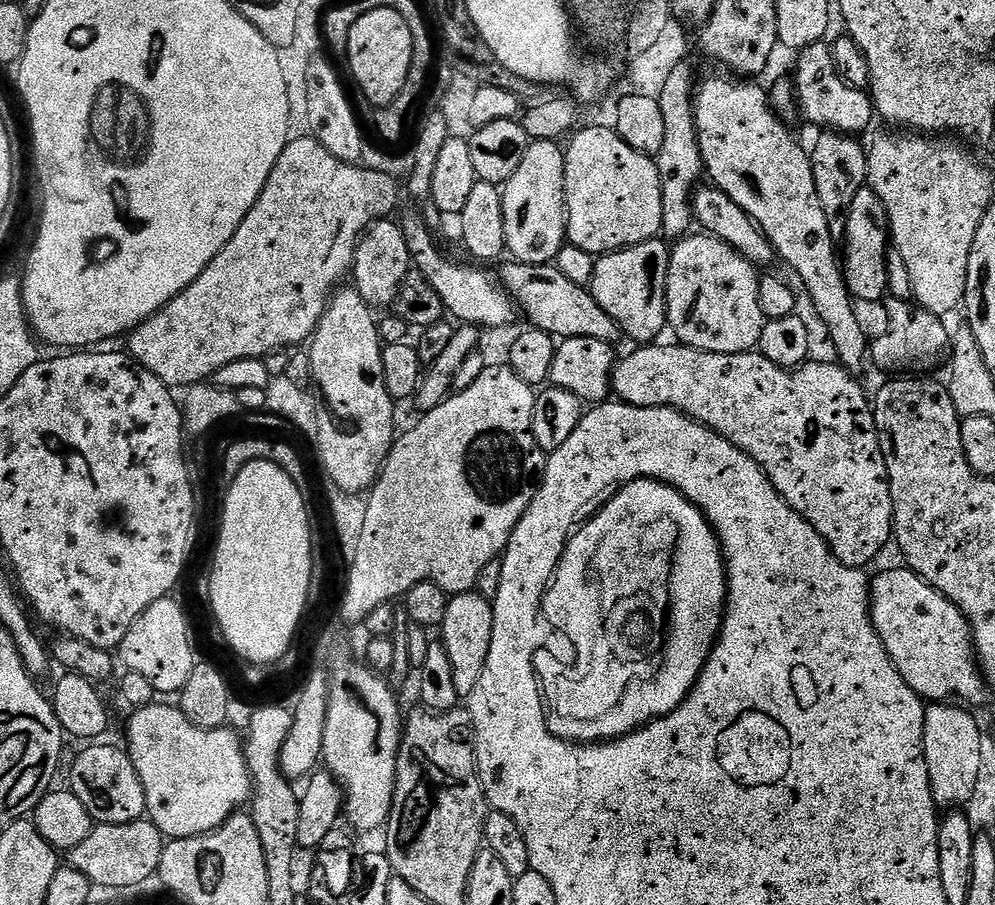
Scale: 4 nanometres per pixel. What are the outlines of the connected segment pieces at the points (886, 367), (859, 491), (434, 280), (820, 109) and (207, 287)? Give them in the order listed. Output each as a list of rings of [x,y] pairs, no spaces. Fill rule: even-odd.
[[[889,297],[885,301],[886,320],[881,333],[869,343],[869,359],[875,366],[888,373],[890,376],[902,376],[905,374],[924,374],[926,370],[934,369],[947,355],[950,348],[950,332],[947,332],[945,321],[934,314],[930,314],[924,308],[912,303]]]
[[[653,342],[647,346],[633,347],[634,350],[629,356],[621,355],[617,359],[612,369],[612,392],[615,399],[625,404],[633,404],[639,408],[677,408],[680,412],[685,412],[692,420],[704,424],[710,430],[717,432],[722,438],[726,438],[734,446],[738,446],[738,450],[742,450],[747,456],[754,458],[754,462],[760,464],[760,469],[770,478],[774,490],[778,490],[778,494],[782,494],[782,498],[787,504],[795,512],[802,514],[802,518],[806,518],[806,522],[810,522],[810,526],[814,526],[814,530],[818,530],[818,534],[822,534],[822,538],[828,544],[828,549],[838,558],[838,562],[842,562],[846,566],[867,569],[869,567],[868,563],[893,539],[892,495],[890,494],[886,462],[880,453],[874,408],[870,403],[869,393],[867,396],[860,389],[860,384],[856,381],[857,377],[836,362],[831,362],[832,364],[805,362],[799,368],[793,370],[770,362],[756,350],[743,352],[742,354],[710,354],[702,350],[685,348],[679,342],[671,342],[672,344],[660,343]]]
[[[406,213],[404,217],[399,217],[398,223],[400,229],[404,231],[406,250],[410,250],[412,268],[419,275],[424,276],[426,282],[430,282],[430,286],[434,286],[434,290],[438,290],[438,298],[442,298],[445,313],[453,321],[460,320],[456,322],[461,325],[474,324],[481,330],[504,328],[513,322],[514,314],[516,315],[515,304],[511,300],[511,296],[498,283],[495,275],[487,276],[480,269],[483,267],[476,266],[472,276],[468,276],[467,270],[462,265],[447,260],[436,249],[436,244],[432,241],[432,236],[428,233],[428,228],[424,225],[424,220],[418,213]]]
[[[821,42],[811,44],[799,49],[796,60],[796,80],[794,79],[794,96],[798,101],[798,112],[801,112],[812,124],[817,124],[817,129],[831,130],[833,132],[843,132],[845,134],[861,134],[874,121],[874,109],[872,107],[872,97],[867,91],[859,88],[850,88],[848,83],[840,77],[838,70],[834,66],[831,47],[827,43]]]
[[[303,135],[298,137],[297,140],[296,137],[289,139],[274,166],[274,170],[270,170],[270,178],[266,182],[262,194],[256,199],[256,204],[250,210],[250,214],[246,214],[246,218],[238,226],[234,238],[230,238],[230,242],[226,242],[226,246],[216,255],[214,262],[210,262],[210,266],[206,266],[206,270],[202,270],[202,274],[198,274],[198,278],[189,288],[182,290],[182,294],[175,296],[161,312],[156,312],[149,320],[143,320],[127,337],[126,343],[128,343],[129,348],[127,348],[127,351],[130,353],[131,359],[140,367],[150,370],[150,374],[154,374],[169,388],[183,390],[190,384],[205,383],[209,378],[215,377],[216,371],[222,366],[226,366],[226,362],[238,362],[238,358],[259,360],[271,352],[288,350],[293,346],[303,345],[316,331],[329,300],[332,299],[341,283],[339,280],[343,276],[345,279],[351,273],[352,259],[361,236],[376,221],[393,215],[392,211],[395,210],[396,203],[400,200],[400,192],[402,196],[402,188],[399,183],[396,185],[396,180],[390,173],[375,172],[372,168],[360,168],[359,163],[347,164],[342,162],[338,158],[334,158],[334,154],[330,154],[330,150],[326,150],[326,146],[322,146],[316,140],[313,140],[311,135]]]

